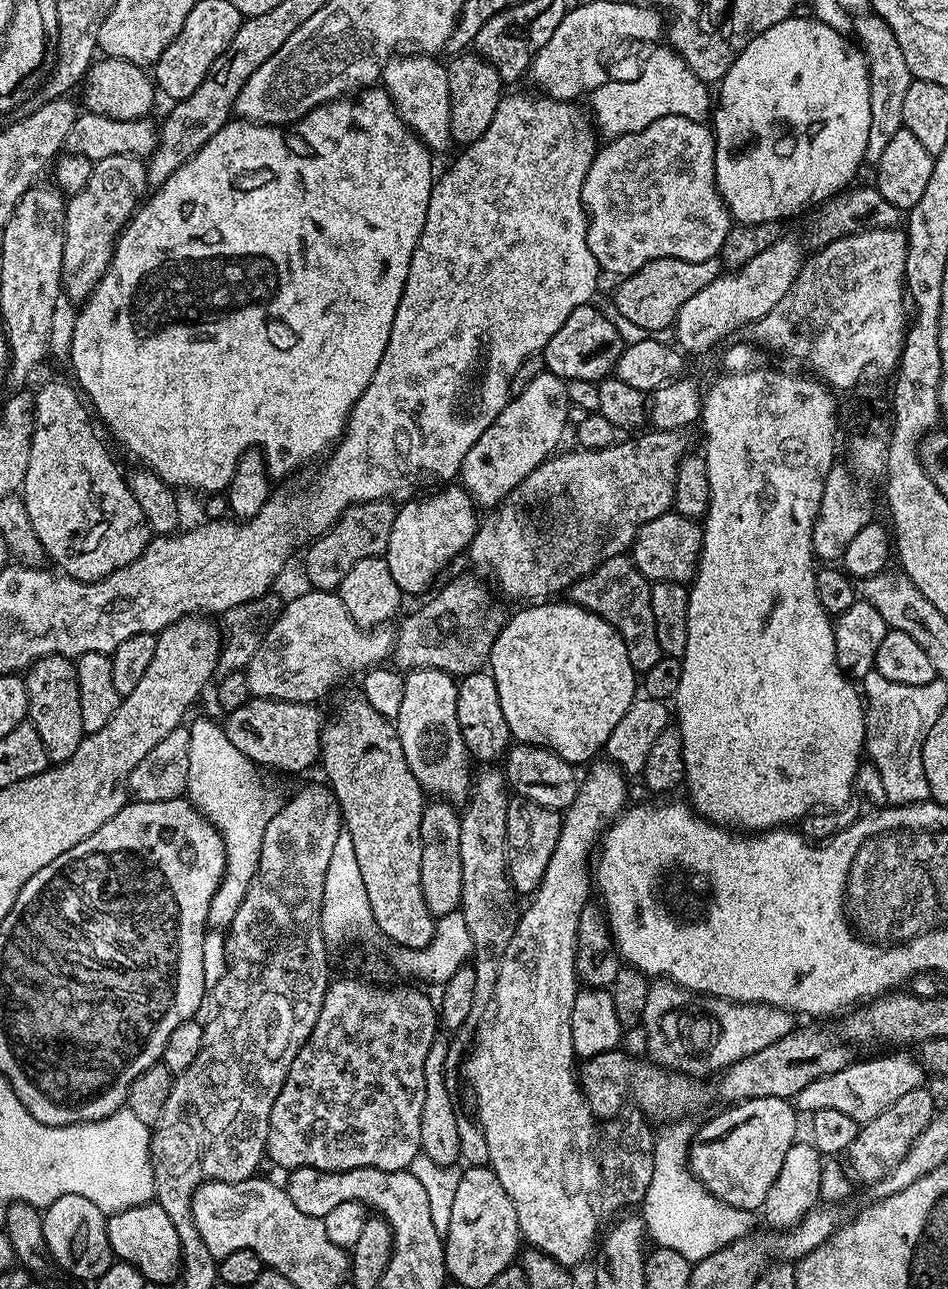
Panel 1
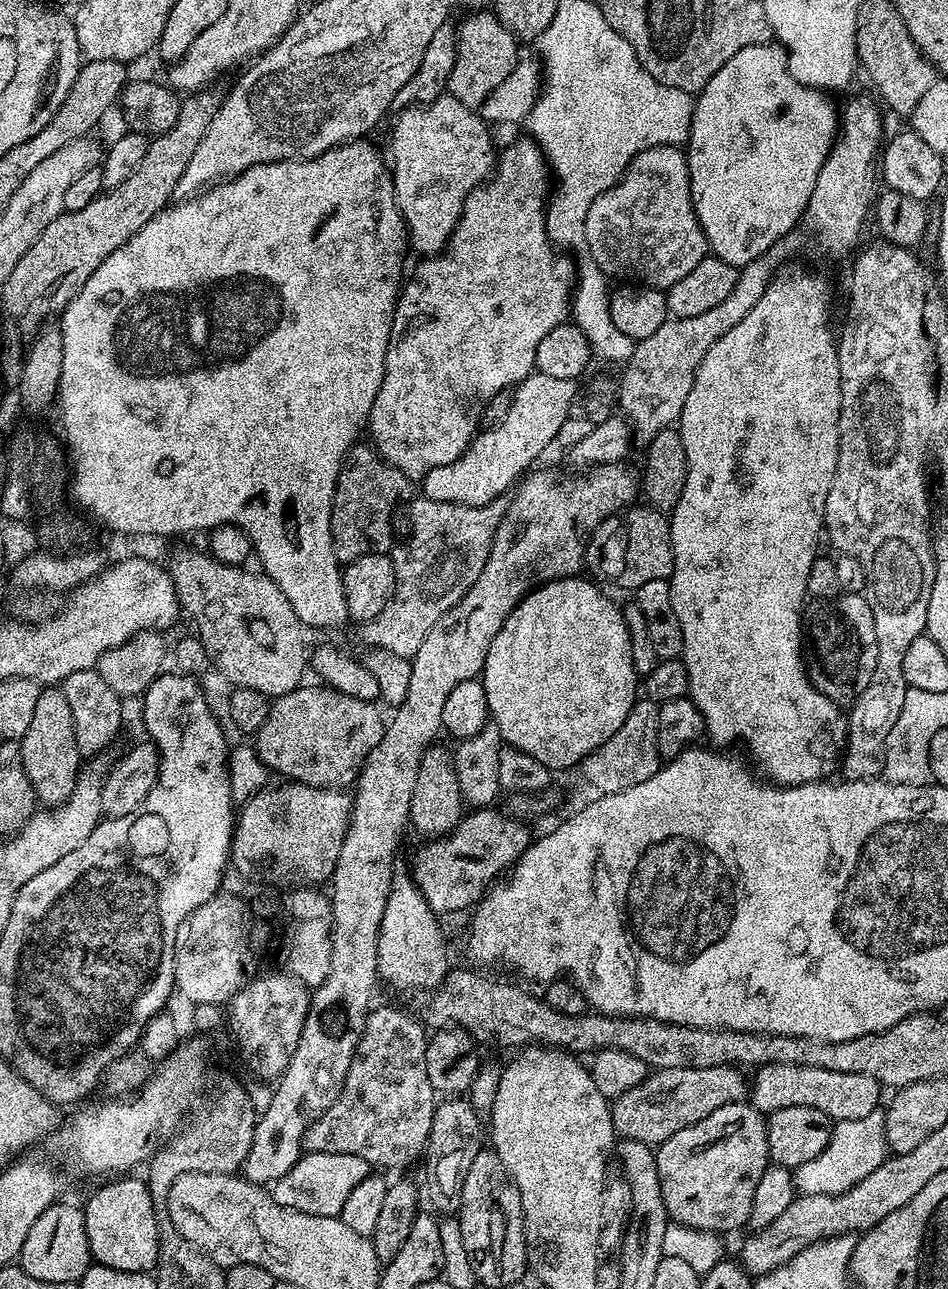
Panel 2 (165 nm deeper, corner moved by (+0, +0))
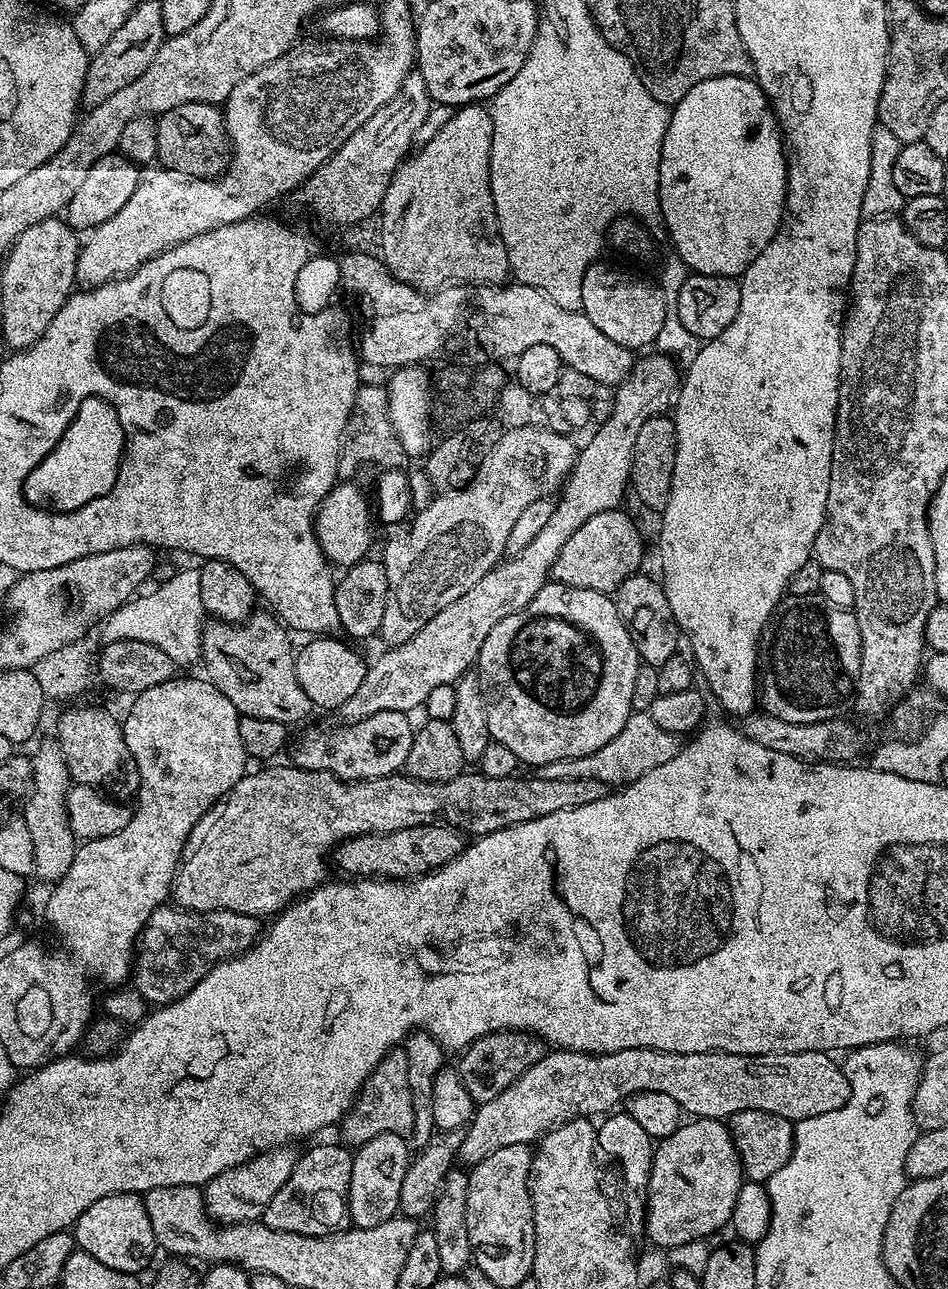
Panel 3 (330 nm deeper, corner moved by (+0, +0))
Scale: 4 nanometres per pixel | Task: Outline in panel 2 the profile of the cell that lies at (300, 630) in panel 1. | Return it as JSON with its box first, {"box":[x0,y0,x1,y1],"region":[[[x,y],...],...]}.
{"box":[363,499,506,658],"region":[[[417,499],[408,508],[408,520],[412,523],[412,533],[409,534],[408,541],[401,546],[400,552],[391,553],[396,575],[394,594],[382,610],[382,614],[378,614],[363,625],[365,645],[409,658],[418,654],[418,646],[422,646],[426,634],[430,634],[434,622],[441,620],[463,598],[466,590],[470,590],[478,574],[482,574],[482,566],[486,566],[486,558],[490,554],[496,527],[504,517],[506,507],[503,499],[497,499],[488,505],[460,505],[454,502]]]}

